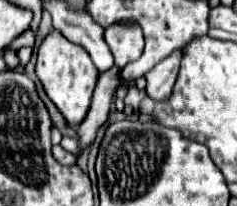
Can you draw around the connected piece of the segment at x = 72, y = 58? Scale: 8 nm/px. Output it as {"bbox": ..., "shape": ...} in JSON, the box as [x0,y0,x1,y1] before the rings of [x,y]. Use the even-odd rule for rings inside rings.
{"bbox":[35,31,99,127],"shape":[[[51,31],[45,37],[45,41],[41,43],[41,47],[39,47],[35,73],[37,73],[39,81],[41,81],[47,97],[61,111],[61,115],[65,117],[69,127],[77,127],[85,119],[85,115],[89,111],[93,89],[95,89],[97,75],[99,75],[95,65],[91,63],[89,53],[81,45],[75,45],[75,43],[67,41],[59,31]]]}

